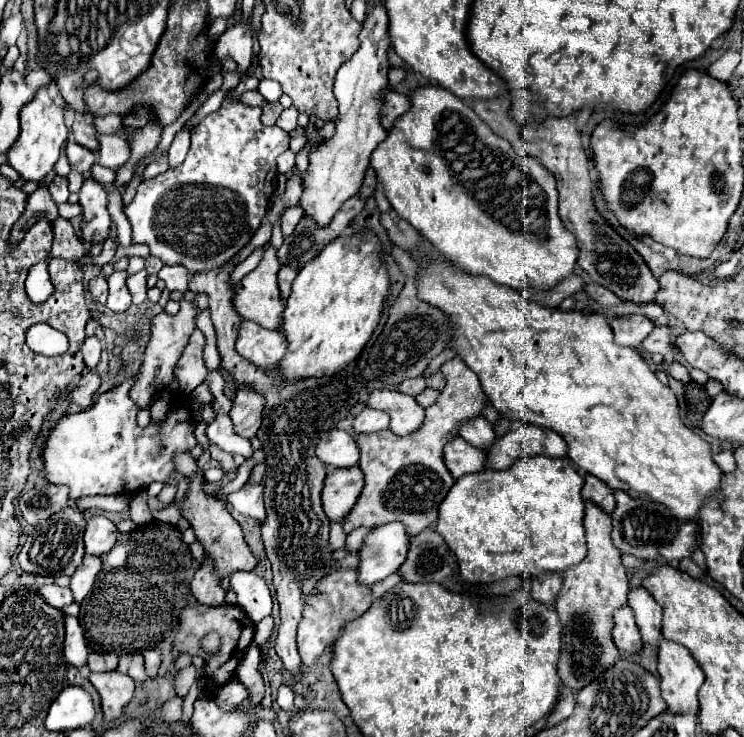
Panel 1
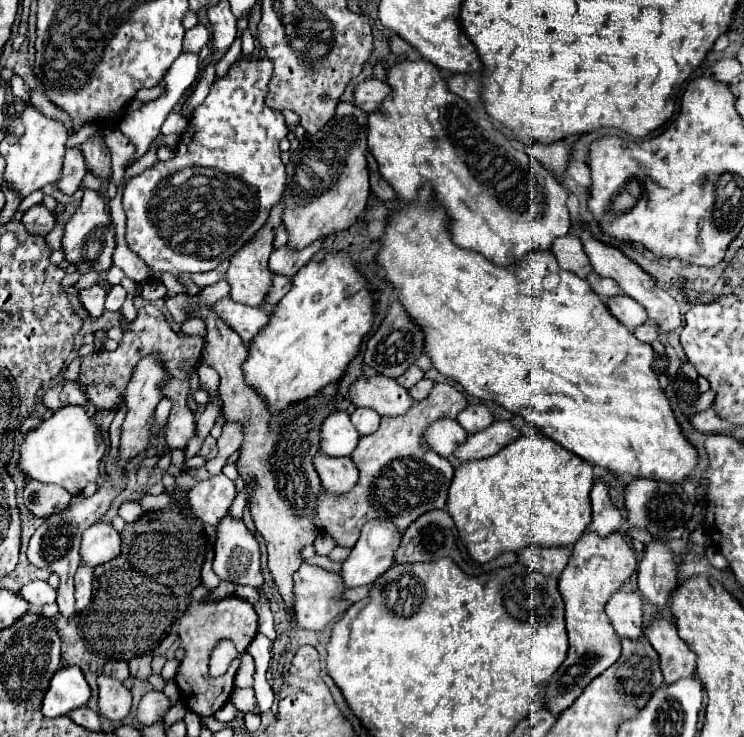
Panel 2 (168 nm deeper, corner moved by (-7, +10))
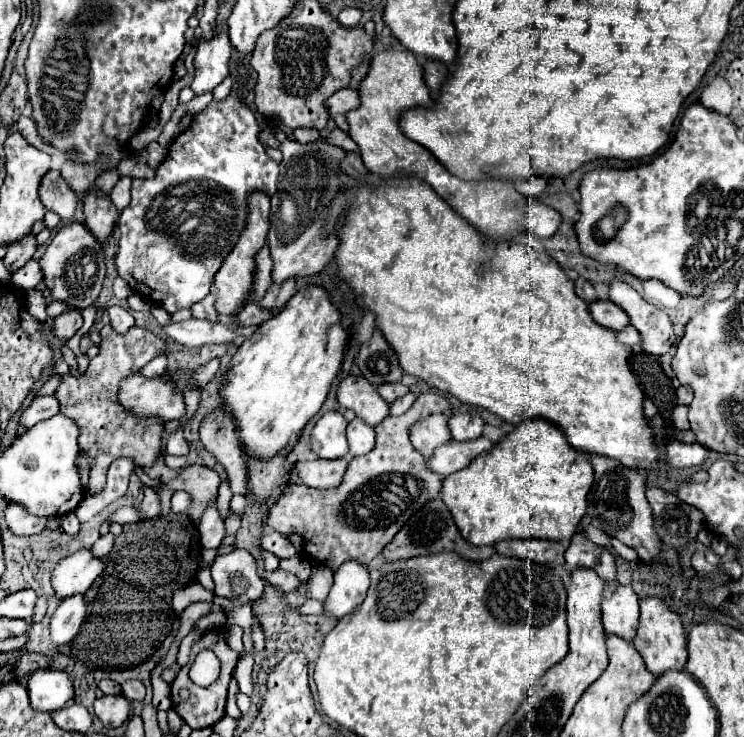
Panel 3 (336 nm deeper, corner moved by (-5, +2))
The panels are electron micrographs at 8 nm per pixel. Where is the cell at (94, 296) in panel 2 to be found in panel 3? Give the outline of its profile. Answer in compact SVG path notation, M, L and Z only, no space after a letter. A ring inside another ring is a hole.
M68 308L54 320L54 332L66 340L72 338L82 328L82 324L84 324L82 312L78 308Z

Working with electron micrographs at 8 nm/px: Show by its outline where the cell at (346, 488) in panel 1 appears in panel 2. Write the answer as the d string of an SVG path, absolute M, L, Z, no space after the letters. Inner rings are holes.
M318 452L314 458L314 466L322 486L330 492L336 492L336 494L350 492L358 482L358 470L348 456L332 458Z

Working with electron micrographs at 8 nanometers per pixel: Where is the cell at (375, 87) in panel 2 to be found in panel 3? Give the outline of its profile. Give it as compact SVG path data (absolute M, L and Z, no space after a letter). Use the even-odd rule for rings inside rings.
M352 88L338 90L338 94L334 94L334 98L330 98L330 116L336 120L338 128L342 128L344 132L348 132L346 114L350 110L354 110L358 106L358 102L360 102L358 90L352 90Z

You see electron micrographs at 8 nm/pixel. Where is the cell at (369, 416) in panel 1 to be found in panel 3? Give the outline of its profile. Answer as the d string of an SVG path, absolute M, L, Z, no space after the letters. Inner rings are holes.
M354 418L350 424L348 424L348 444L350 444L350 452L348 456L354 458L358 454L366 454L374 448L374 440L376 440L376 432L372 426L368 426L364 420L360 418Z

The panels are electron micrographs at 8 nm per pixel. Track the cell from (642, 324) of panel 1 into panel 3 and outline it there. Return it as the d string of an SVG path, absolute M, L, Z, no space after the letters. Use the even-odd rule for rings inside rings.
M598 300L594 304L590 304L590 314L592 318L602 324L604 328L610 328L610 330L624 330L630 322L630 318L626 318L626 312L622 308L618 308L614 302L610 300Z

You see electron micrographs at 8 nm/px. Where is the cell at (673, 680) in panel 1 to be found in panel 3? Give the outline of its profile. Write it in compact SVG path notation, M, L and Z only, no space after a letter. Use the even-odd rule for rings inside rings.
M660 598L640 600L640 624L634 638L634 648L646 662L646 668L654 676L662 676L668 670L684 670L686 666L686 630L680 622L680 616L664 606Z

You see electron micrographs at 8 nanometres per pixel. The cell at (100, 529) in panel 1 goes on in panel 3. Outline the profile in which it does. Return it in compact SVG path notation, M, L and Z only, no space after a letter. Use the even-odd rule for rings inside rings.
M80 548L74 554L62 558L52 572L56 598L62 600L72 594L84 594L104 568L104 560L96 558L92 554L92 548Z

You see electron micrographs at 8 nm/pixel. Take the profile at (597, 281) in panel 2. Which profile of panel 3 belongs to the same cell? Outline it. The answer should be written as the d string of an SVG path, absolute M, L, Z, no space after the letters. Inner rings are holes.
M578 278L578 280L576 280L576 294L578 294L584 302L588 302L588 304L600 300L598 294L596 294L596 290L594 290L594 286L592 286L586 278Z

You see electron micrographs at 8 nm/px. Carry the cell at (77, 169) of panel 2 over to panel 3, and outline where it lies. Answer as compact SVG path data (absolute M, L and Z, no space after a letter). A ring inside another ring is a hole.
M50 170L44 178L42 178L42 186L40 186L40 198L42 204L56 212L62 222L70 222L76 210L76 202L78 196L76 192L68 186L68 182L62 178L62 174L58 170Z

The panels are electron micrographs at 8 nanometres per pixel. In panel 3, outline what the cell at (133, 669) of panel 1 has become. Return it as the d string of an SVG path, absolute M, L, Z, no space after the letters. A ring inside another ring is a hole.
M126 680L122 684L122 692L128 700L142 700L144 698L144 684L140 680Z

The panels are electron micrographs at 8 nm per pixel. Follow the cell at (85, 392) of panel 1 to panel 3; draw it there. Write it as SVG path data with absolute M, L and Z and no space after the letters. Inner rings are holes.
M36 396L32 400L32 404L26 408L26 412L22 414L20 424L24 428L32 428L34 424L56 416L58 412L60 412L60 406L58 406L58 400L54 396Z

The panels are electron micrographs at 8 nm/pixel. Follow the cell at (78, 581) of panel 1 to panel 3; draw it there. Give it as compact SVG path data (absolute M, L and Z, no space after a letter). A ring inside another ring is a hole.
M74 594L74 596L68 596L60 602L60 606L56 608L54 616L52 616L52 622L50 622L50 632L52 632L52 642L54 644L66 644L70 642L82 622L86 618L86 600L82 594Z

